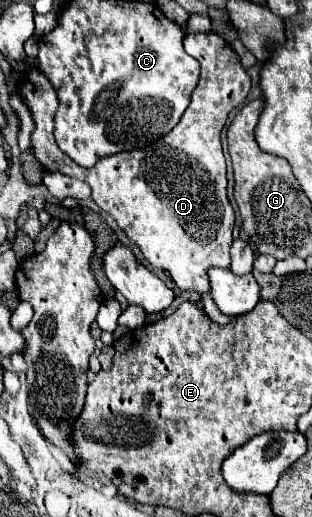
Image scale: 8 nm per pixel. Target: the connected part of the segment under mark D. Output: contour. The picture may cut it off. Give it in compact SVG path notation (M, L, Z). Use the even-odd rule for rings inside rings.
M201 32L201 34L187 34L183 40L185 52L199 60L201 64L201 78L197 88L193 90L191 104L181 116L179 124L159 142L141 148L141 150L129 150L113 156L105 156L105 160L97 162L93 168L81 168L65 152L61 152L53 138L53 114L57 108L57 94L53 86L49 84L47 76L41 74L39 68L33 68L33 72L21 72L19 74L19 96L27 104L33 120L35 130L31 134L31 152L47 172L61 172L71 178L83 180L91 188L91 200L105 212L109 212L119 228L129 236L133 244L141 250L145 260L171 274L173 282L179 290L193 290L193 292L209 292L209 278L207 268L221 266L229 268L229 248L231 248L231 230L235 222L235 212L227 200L227 178L225 178L225 156L221 150L221 130L225 126L225 120L229 112L243 104L247 98L247 92L251 88L251 78L241 66L239 56L233 52L233 48L219 38L215 32Z

